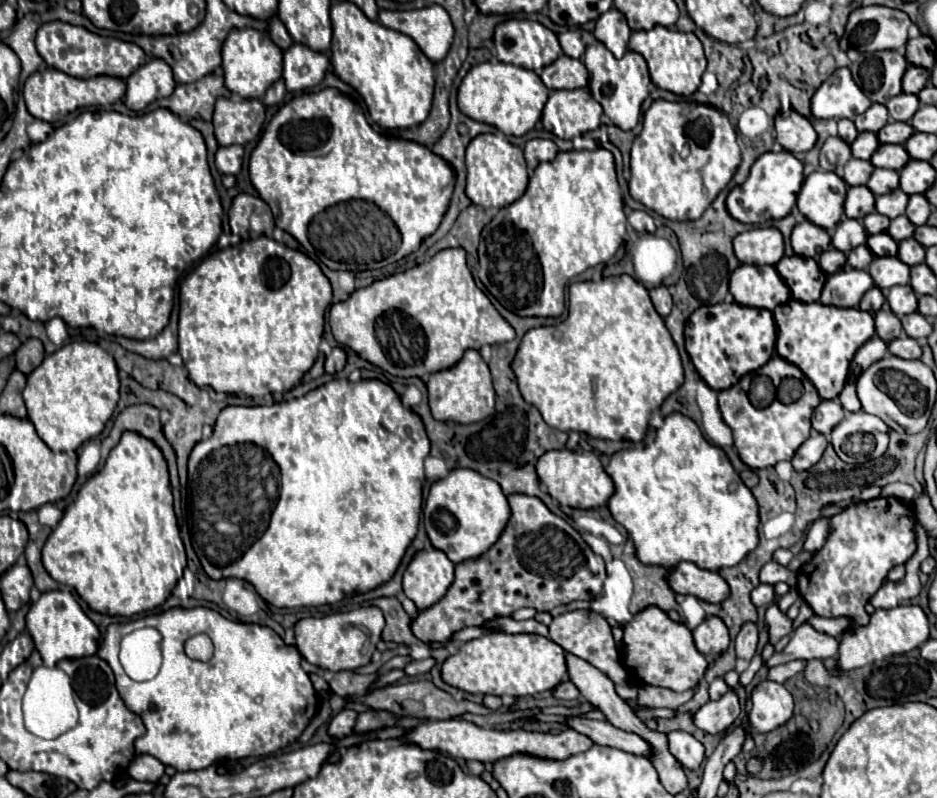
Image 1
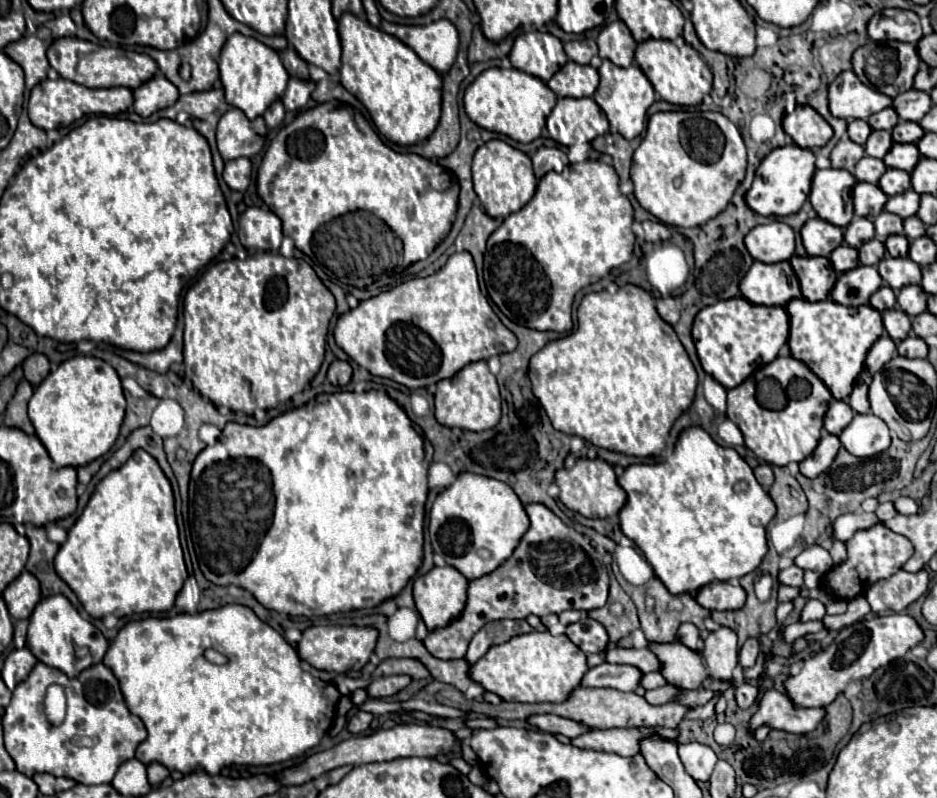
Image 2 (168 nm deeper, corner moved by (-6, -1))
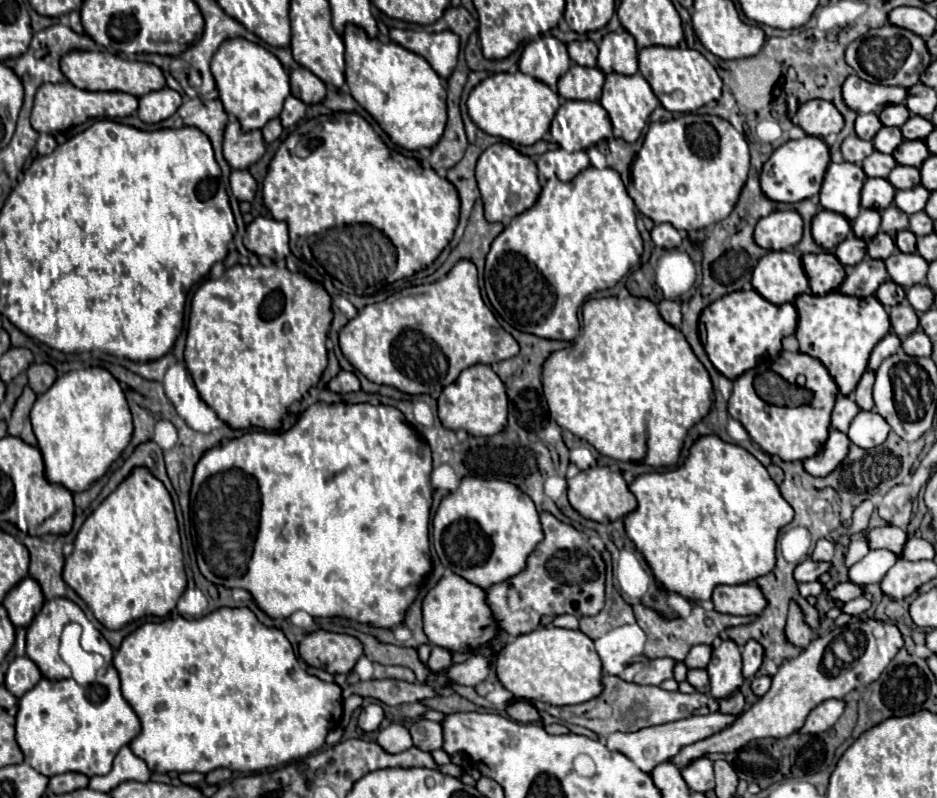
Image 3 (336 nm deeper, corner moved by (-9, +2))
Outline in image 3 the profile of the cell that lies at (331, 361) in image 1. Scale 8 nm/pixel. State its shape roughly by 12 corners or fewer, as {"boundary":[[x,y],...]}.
{"boundary":[[340,372],[330,380],[332,392],[360,390],[354,372]]}

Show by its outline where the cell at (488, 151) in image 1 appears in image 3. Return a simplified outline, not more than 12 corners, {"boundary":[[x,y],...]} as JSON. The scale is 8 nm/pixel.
{"boundary":[[506,142],[475,168],[488,222],[508,222],[540,194],[530,156]]}

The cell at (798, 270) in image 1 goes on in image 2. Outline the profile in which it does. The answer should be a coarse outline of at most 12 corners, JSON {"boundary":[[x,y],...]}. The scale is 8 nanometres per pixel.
{"boundary":[[793,257],[803,297],[825,301],[837,281],[827,257]]}

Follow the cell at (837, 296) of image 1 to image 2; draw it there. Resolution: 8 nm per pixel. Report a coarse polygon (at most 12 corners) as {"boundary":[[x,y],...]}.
{"boundary":[[875,267],[839,275],[831,299],[847,307],[867,305],[883,279]]}

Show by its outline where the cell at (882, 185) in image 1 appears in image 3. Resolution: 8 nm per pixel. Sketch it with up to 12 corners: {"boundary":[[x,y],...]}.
{"boundary":[[896,166],[888,182],[896,190],[920,184],[920,172],[912,166]]}

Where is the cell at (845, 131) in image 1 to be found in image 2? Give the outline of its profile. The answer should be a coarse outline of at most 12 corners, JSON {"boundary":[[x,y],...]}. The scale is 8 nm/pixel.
{"boundary":[[855,119],[849,123],[849,137],[865,145],[871,127],[867,121]]}

